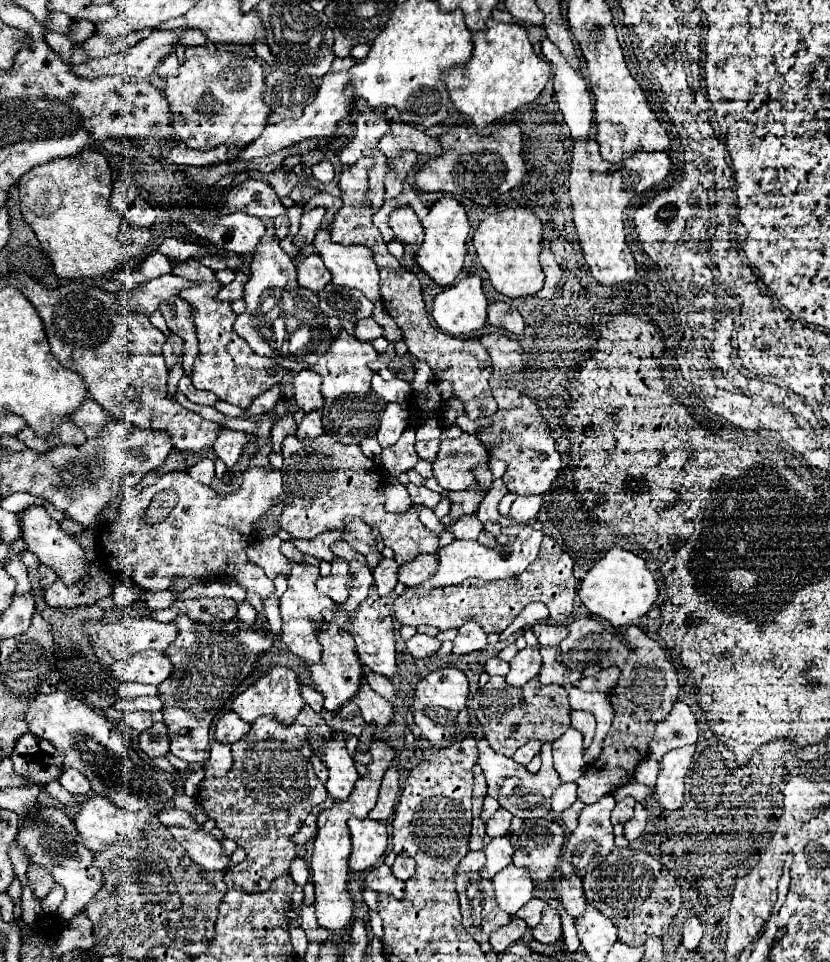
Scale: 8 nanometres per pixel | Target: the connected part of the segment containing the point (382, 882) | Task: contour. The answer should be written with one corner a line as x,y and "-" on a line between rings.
382,864
382,866
376,866
372,868
368,874
366,874
366,888
370,890
376,890
378,894
388,894
388,896
394,896
398,900
404,898
404,882
402,880
396,880
396,876
392,874
392,870

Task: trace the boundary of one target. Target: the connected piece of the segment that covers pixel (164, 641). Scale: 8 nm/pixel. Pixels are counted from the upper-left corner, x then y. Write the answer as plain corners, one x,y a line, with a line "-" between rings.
130,616
120,622
86,622
84,628
90,642
106,648
114,658
120,658
120,652
164,652
178,636
178,626
174,622
162,624
152,618

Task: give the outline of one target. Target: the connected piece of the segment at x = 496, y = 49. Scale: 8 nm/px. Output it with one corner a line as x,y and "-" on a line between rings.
488,20
488,30
472,36
474,52
464,68
444,72
454,108
468,116
476,128
485,128
504,114
530,104
550,78
550,62
536,56
528,32
518,24

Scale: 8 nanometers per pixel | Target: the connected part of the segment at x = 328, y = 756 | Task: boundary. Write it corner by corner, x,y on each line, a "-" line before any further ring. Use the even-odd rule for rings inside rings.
332,734
332,740
326,742
322,742
318,736
310,736
310,742
320,742
320,744
312,744
312,748
314,752
322,752
322,760
328,766
330,776
326,788
330,792
330,798
346,800
352,794
360,774
354,768
352,756
348,754
344,740
338,734

